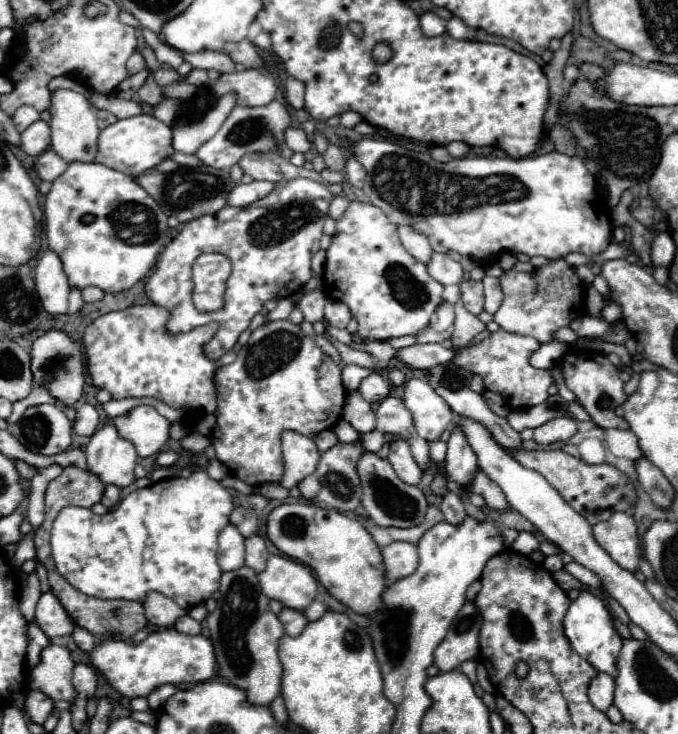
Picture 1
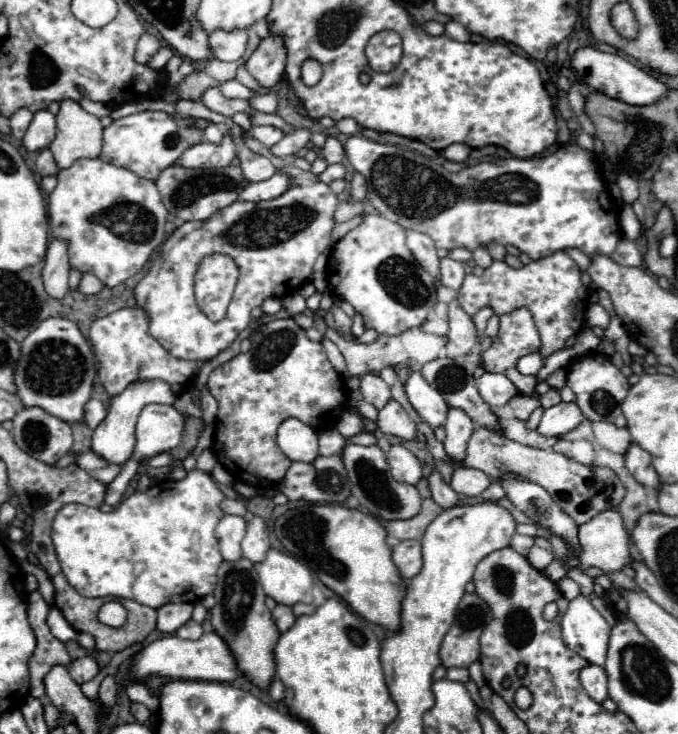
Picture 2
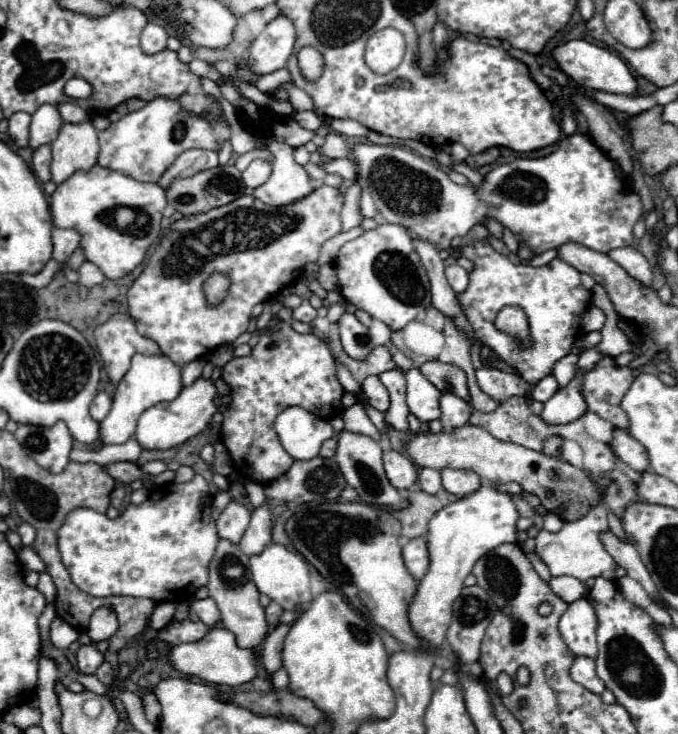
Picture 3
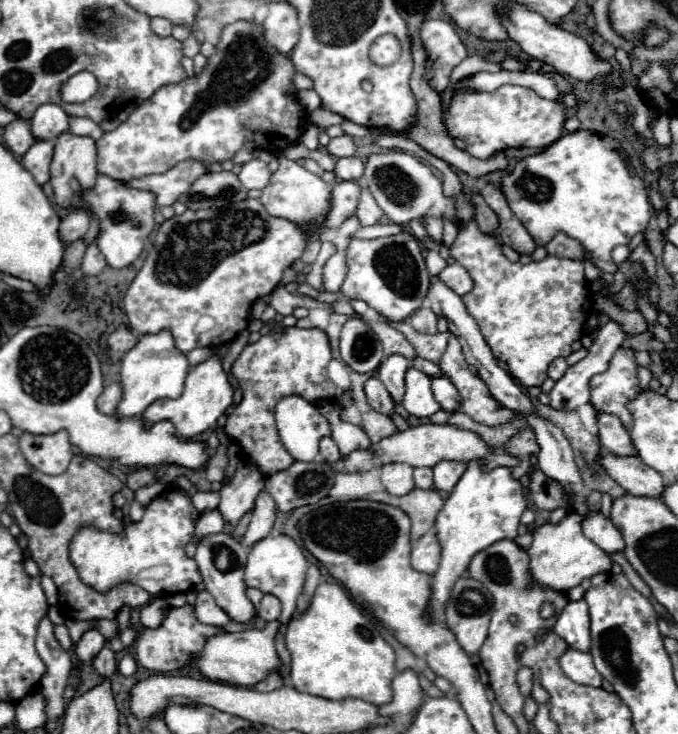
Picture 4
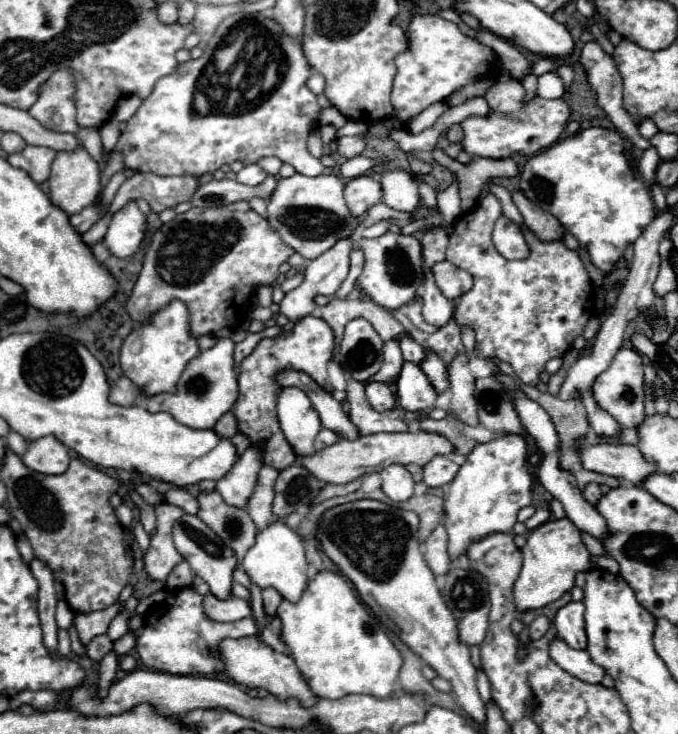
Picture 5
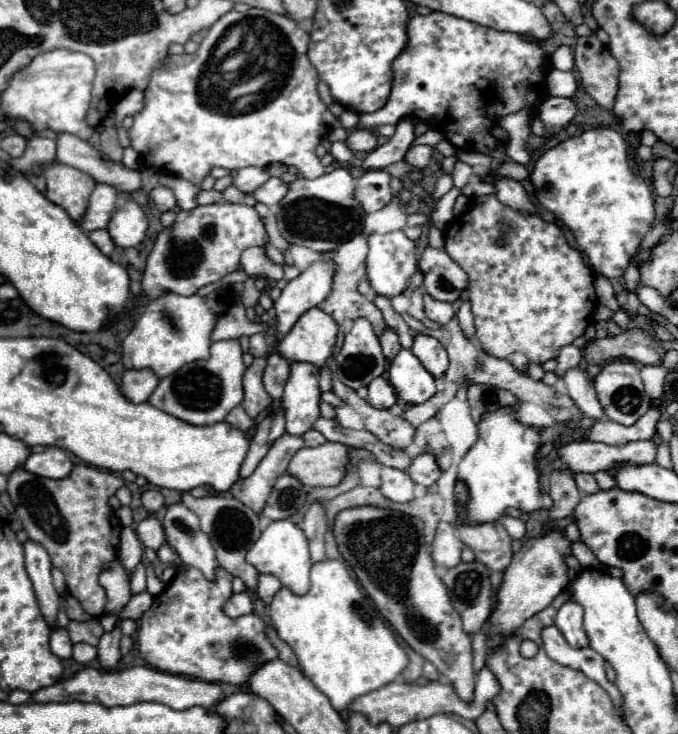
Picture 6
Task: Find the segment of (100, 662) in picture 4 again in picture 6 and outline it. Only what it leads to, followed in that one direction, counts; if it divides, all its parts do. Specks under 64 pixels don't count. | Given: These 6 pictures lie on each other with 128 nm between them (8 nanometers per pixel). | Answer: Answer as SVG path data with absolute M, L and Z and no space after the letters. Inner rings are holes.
M96 618L86 620L86 622L70 620L70 624L68 624L66 630L70 632L70 640L72 640L74 644L86 642L86 644L92 644L92 646L96 646L98 640L100 640L100 636L104 634L104 628L100 626L100 622L98 622Z

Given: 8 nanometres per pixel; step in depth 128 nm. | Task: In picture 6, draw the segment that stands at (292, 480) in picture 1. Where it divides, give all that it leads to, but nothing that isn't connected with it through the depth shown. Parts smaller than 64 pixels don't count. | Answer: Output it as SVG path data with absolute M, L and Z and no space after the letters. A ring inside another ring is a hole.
M290 362L290 378L280 406L286 412L286 432L302 436L320 416L320 368L310 362Z

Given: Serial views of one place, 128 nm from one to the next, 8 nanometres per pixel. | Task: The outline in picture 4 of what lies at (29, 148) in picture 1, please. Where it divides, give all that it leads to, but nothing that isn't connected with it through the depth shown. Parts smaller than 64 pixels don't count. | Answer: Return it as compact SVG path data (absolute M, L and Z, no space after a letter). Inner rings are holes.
M42 104L34 112L30 126L36 138L56 140L62 132L70 128L70 116L58 104Z

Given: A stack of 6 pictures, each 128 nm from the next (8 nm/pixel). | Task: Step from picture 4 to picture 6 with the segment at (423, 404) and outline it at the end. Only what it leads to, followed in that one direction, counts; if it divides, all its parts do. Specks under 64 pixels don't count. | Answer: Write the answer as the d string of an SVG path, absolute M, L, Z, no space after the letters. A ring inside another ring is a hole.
M402 348L390 362L388 378L398 398L406 404L422 404L436 394L434 376L420 364L420 360L408 348Z

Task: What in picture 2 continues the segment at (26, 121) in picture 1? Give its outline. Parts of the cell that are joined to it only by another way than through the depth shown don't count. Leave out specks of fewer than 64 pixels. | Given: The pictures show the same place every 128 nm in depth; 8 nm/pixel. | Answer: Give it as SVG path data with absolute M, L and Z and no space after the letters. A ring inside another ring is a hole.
M20 108L18 112L14 112L12 114L12 118L10 118L10 128L12 128L12 136L16 138L16 140L22 140L24 138L24 132L28 130L28 126L30 126L30 122L32 122L32 112L28 110L28 108Z

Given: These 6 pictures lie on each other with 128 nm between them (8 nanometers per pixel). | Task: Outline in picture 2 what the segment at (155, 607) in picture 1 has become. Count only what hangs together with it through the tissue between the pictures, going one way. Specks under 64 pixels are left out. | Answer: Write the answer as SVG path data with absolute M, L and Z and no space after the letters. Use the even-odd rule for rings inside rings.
M164 604L158 608L158 630L166 634L174 634L180 626L184 626L192 616L194 604Z

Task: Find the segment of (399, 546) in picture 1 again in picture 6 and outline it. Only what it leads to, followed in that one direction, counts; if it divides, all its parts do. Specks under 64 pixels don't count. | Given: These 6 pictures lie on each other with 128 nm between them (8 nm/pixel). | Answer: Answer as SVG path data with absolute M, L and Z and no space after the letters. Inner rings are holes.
M440 522L436 530L436 538L432 542L432 558L436 564L452 568L460 564L460 554L462 554L462 540L456 536L456 530L448 522Z

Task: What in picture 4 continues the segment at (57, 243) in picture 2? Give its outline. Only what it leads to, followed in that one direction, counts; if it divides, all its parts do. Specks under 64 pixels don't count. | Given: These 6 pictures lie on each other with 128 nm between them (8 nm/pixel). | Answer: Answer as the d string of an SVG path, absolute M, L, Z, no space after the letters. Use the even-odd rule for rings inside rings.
M74 210L66 218L62 218L62 224L60 224L62 242L70 244L82 238L88 232L88 222L90 222L90 216L84 210Z

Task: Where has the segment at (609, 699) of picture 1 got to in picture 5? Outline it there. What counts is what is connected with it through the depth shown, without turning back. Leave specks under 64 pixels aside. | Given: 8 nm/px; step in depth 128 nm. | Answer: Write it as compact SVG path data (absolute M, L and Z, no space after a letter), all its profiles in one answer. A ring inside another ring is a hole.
M554 638L550 642L550 658L560 668L564 668L568 674L572 674L584 682L600 684L604 678L604 668L594 664L586 650L568 648L568 644L564 644L564 640L560 640L560 638Z

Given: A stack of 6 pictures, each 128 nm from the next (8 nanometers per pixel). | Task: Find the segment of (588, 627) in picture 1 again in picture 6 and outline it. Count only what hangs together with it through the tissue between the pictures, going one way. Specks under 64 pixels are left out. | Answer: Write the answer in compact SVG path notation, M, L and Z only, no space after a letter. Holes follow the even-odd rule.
M566 602L556 614L556 628L564 634L566 642L572 648L584 648L590 644L584 626L582 626L582 606L576 602Z

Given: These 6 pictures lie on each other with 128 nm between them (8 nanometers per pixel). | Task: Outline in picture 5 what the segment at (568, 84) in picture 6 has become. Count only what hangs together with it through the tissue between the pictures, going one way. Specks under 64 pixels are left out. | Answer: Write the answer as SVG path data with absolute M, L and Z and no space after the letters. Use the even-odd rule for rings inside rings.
M556 72L542 74L538 78L538 86L540 86L538 92L542 98L562 98L564 96L564 82Z

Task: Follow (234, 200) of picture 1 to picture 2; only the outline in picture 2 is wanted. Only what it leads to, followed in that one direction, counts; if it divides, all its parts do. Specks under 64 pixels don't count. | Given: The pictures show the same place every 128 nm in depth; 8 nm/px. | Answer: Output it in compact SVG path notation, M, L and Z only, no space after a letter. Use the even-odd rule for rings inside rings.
M278 170L272 178L264 180L264 182L248 184L246 188L242 188L242 192L240 192L238 198L240 200L252 200L252 202L272 200L276 196L282 196L290 186L292 186L292 176L286 174L284 170Z

